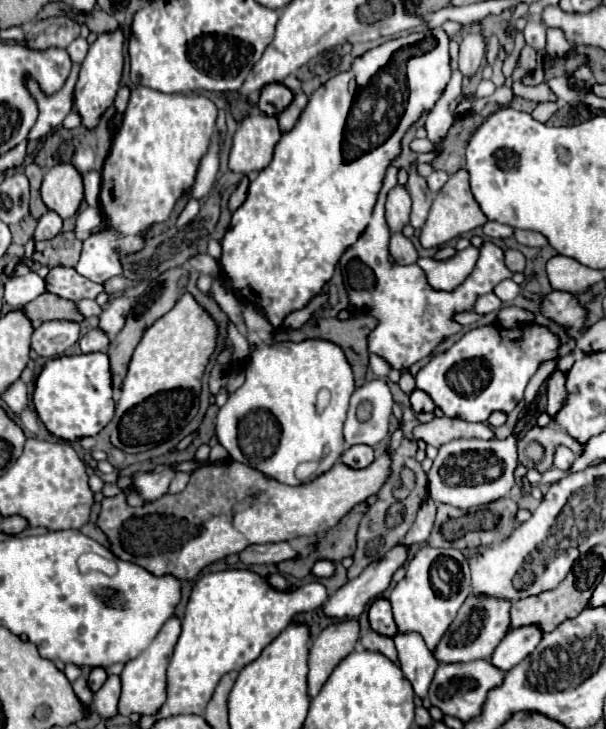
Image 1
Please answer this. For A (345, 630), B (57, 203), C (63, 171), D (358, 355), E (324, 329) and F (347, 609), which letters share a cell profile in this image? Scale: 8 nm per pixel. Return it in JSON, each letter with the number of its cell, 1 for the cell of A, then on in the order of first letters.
{"A":1,"B":2,"C":2,"D":3,"E":3,"F":4}

